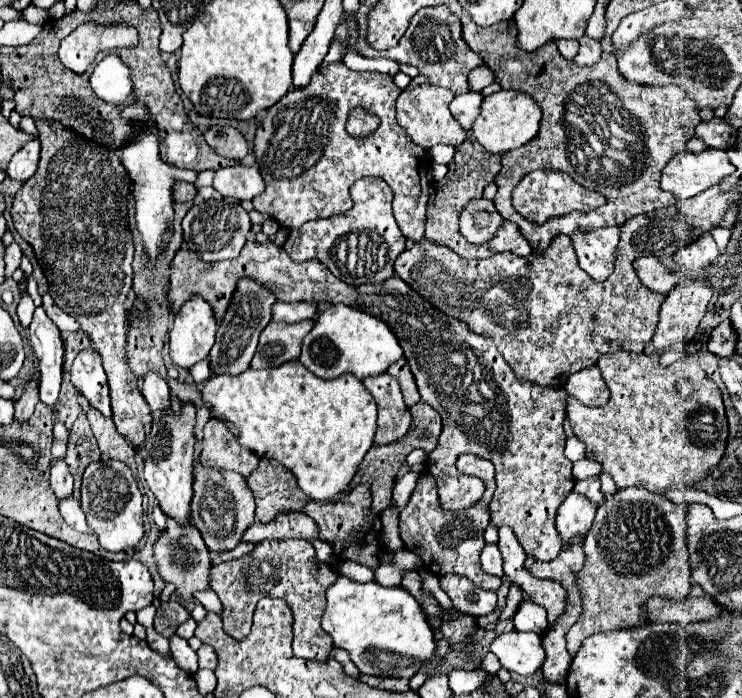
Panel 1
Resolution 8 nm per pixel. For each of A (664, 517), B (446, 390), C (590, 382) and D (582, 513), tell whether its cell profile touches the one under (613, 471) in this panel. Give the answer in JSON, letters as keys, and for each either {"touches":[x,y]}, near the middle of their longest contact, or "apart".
{"A":{"touches":[642,486]},"B":{"touches":[564,407]},"C":{"touches":[605,385]},"D":"apart"}

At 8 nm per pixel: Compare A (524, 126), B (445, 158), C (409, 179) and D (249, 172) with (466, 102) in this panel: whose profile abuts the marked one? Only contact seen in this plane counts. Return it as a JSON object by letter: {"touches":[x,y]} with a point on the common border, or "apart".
{"A":{"touches":[476,116]},"B":"apart","C":"apart","D":"apart"}

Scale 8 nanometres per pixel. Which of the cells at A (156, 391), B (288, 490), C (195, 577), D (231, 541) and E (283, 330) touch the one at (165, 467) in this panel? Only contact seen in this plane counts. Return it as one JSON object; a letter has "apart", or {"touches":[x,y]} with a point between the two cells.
{"A":{"touches":[162,410]},"B":"apart","C":{"touches":[178,523]},"D":{"touches":[192,488]},"E":"apart"}

